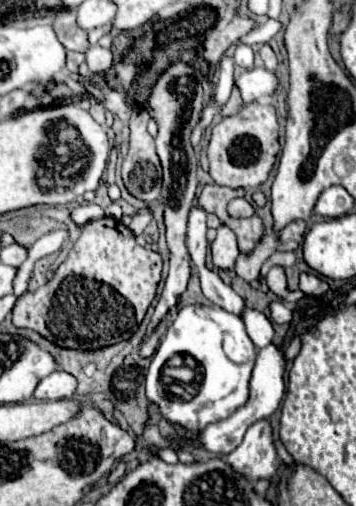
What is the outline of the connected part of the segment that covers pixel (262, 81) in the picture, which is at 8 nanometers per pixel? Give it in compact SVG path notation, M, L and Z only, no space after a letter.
M264 67L244 71L236 79L236 87L242 97L270 97L276 91L276 75Z

